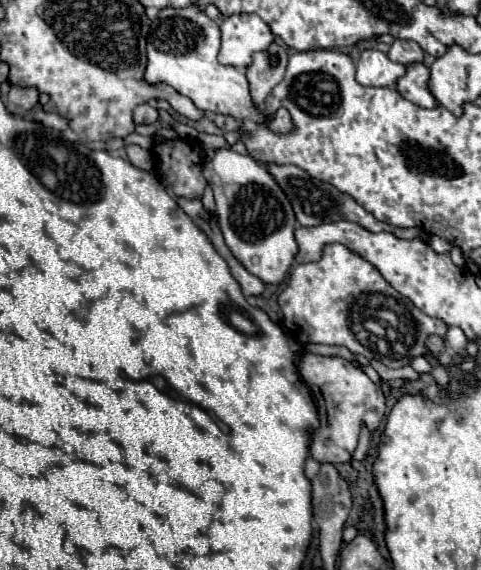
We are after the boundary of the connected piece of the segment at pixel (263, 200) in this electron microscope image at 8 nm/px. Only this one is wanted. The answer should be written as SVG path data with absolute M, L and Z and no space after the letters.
M229 147L215 151L213 159L203 165L203 175L205 175L207 183L209 183L209 187L213 189L215 203L217 203L217 211L215 211L217 223L219 223L223 239L225 239L227 247L231 249L233 257L249 273L259 277L263 283L281 283L285 279L297 251L299 251L297 243L295 243L295 237L293 237L297 219L295 219L295 213L291 209L291 203L289 203L287 195L281 191L281 187L277 185L273 175L265 169L265 165L261 165L253 157L235 153Z

